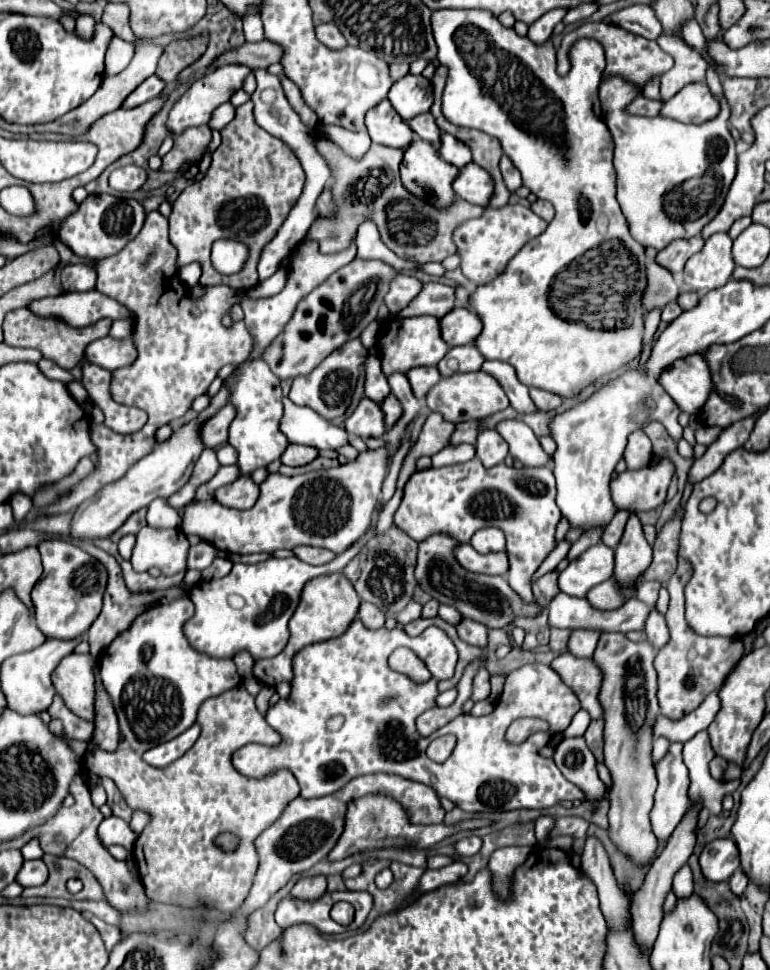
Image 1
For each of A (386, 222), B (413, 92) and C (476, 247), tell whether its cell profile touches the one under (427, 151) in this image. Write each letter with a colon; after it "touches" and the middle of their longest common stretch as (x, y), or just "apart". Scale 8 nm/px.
A: touches (418, 196)
B: apart
C: apart

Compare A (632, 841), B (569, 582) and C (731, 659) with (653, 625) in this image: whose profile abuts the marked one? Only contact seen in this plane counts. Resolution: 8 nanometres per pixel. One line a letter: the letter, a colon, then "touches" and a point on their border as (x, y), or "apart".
A: touches (651, 644)
B: apart
C: touches (668, 633)

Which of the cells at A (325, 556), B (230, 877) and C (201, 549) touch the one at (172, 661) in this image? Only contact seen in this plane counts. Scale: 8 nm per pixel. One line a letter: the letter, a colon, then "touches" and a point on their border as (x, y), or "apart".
A: apart
B: touches (213, 696)
C: apart

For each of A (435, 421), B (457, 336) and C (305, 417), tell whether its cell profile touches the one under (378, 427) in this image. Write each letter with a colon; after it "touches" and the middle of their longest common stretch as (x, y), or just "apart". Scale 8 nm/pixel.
A: apart
B: apart
C: touches (346, 431)

